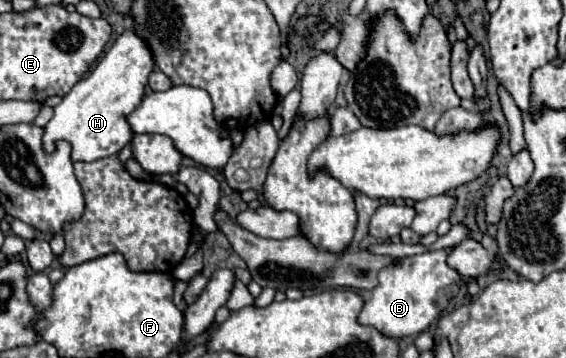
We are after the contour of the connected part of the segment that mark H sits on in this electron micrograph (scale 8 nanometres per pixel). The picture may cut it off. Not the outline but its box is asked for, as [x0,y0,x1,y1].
[43,29,153,163]

